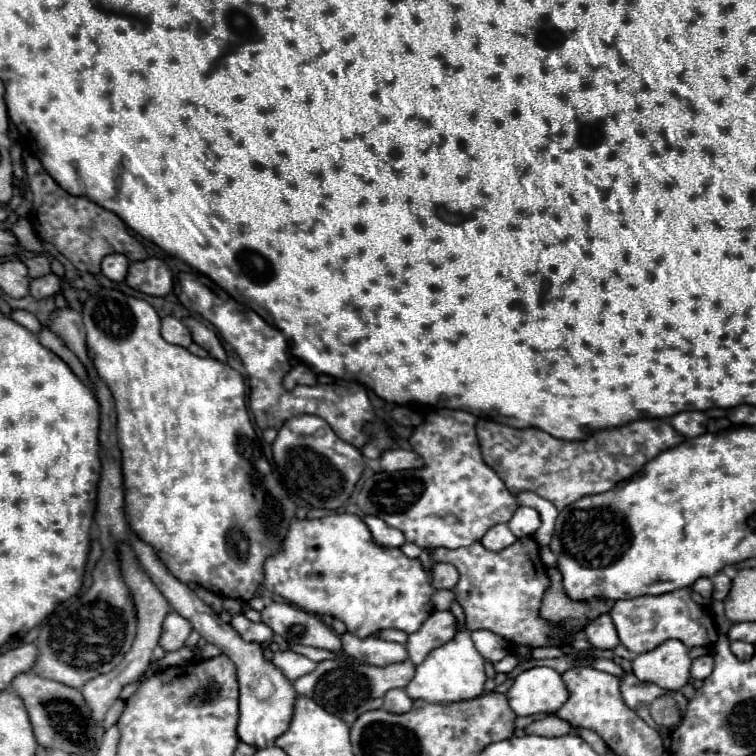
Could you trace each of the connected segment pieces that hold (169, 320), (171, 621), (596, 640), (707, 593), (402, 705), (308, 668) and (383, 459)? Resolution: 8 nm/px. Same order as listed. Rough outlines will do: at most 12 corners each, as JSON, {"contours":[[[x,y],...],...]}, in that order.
{"contours":[[[174,316],[162,318],[162,338],[188,348],[188,328]],[[176,612],[162,624],[164,652],[180,650],[192,624]],[[608,614],[586,626],[594,648],[616,648],[620,638]],[[696,580],[694,588],[704,600],[712,598],[712,582]],[[392,690],[384,696],[384,710],[404,714],[414,700],[406,690]],[[292,650],[272,660],[288,680],[316,668],[316,662]],[[386,450],[380,466],[386,472],[422,468],[414,450]]]}

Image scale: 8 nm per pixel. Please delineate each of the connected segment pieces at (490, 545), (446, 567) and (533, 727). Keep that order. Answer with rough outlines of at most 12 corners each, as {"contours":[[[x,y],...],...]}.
{"contours":[[[496,524],[480,542],[492,552],[502,552],[516,542],[508,524]],[[436,564],[434,588],[454,588],[458,570],[452,564]],[[550,714],[532,722],[526,734],[566,736],[576,728],[566,720]]]}

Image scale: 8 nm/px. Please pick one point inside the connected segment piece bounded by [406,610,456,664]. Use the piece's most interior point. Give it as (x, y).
(440, 628)

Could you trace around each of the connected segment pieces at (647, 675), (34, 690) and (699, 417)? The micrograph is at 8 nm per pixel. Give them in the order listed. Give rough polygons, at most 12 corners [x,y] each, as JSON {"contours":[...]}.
{"contours":[[[680,640],[638,654],[642,682],[680,690],[690,680],[688,648]],[[18,674],[42,748],[98,750],[98,724],[80,690]],[[680,412],[670,424],[686,438],[706,432],[704,412]]]}

